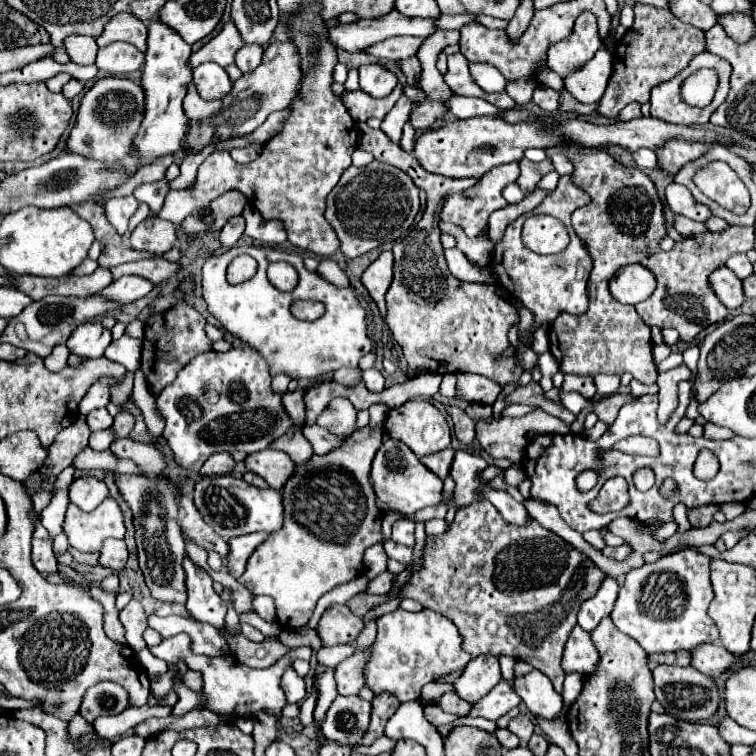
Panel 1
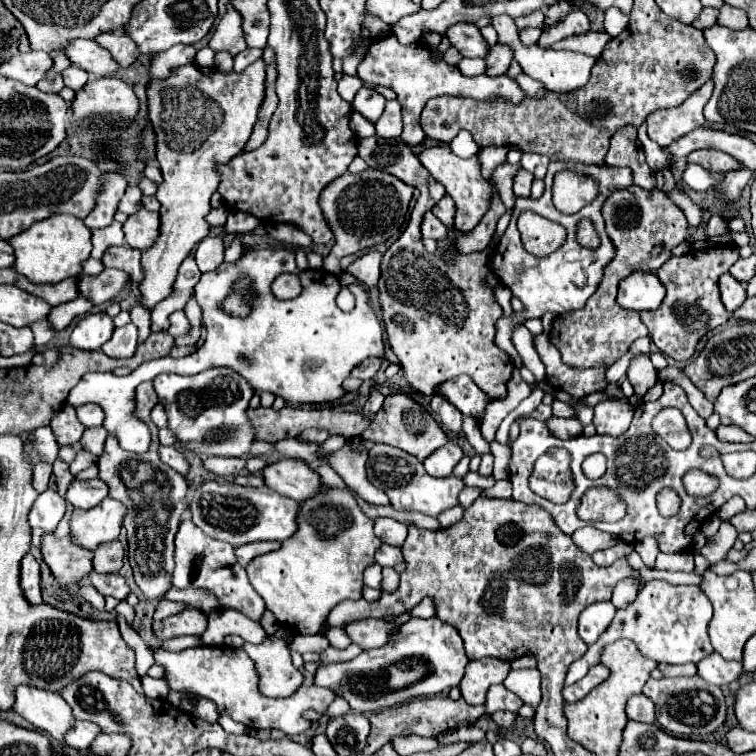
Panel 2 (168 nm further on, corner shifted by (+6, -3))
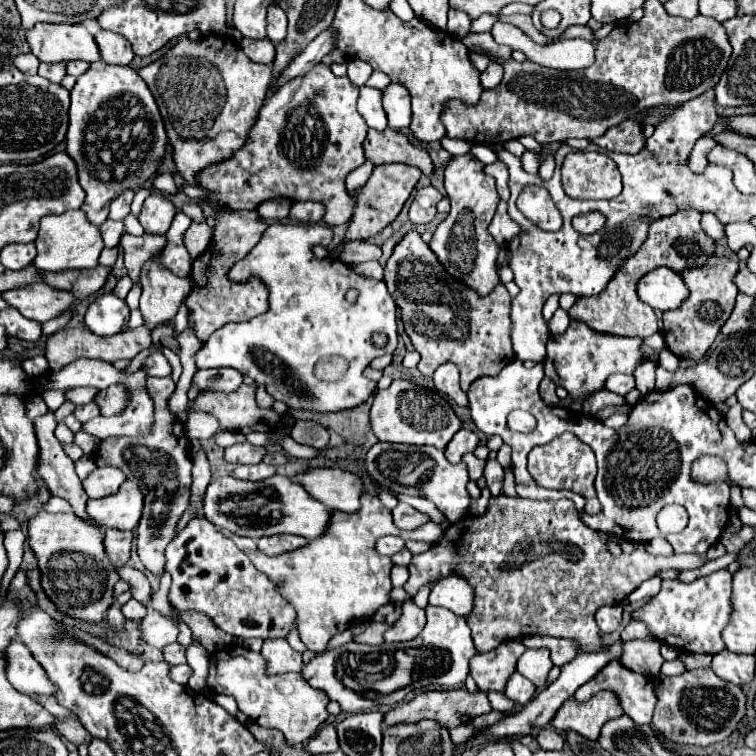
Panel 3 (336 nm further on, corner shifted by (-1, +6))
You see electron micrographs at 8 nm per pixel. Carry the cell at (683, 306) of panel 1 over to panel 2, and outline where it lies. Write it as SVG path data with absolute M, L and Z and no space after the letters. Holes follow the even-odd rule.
M719 245L703 251L689 251L681 257L671 257L655 271L657 279L665 285L667 295L661 301L659 309L641 311L639 315L645 327L649 329L649 337L653 339L661 353L677 361L687 361L693 355L697 341L707 331L723 325L729 319L729 313L725 311L719 299L717 279L721 273L727 273L737 259L739 249L735 245Z

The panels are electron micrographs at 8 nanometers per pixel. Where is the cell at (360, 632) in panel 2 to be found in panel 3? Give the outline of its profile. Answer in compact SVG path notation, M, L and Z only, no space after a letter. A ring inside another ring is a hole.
M408 600L404 604L404 614L400 616L400 620L386 632L386 642L406 642L406 640L414 640L422 632L424 624L426 624L424 610L418 608L414 604L414 600Z

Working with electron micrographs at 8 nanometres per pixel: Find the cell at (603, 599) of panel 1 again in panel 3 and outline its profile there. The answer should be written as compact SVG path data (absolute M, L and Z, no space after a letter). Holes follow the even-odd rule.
M616 604L616 606L602 606L596 612L596 622L598 622L602 634L616 632L620 628L620 622L622 622L622 606L620 604Z

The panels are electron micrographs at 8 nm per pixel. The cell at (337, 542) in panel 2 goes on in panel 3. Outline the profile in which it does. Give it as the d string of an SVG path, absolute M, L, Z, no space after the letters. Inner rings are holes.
M364 494L360 500L362 508L356 514L334 512L332 526L328 526L328 534L324 538L312 540L304 550L294 550L292 554L280 554L276 558L268 558L256 548L256 542L250 538L234 536L234 544L252 558L254 566L274 578L284 598L292 602L296 608L296 622L300 640L314 654L326 650L330 638L344 632L354 620L366 620L378 612L378 608L390 604L390 570L392 560L376 552L374 542L376 536L396 534L402 539L424 542L438 542L443 534L442 527L433 521L410 531L396 530L392 522L392 512L370 494Z

